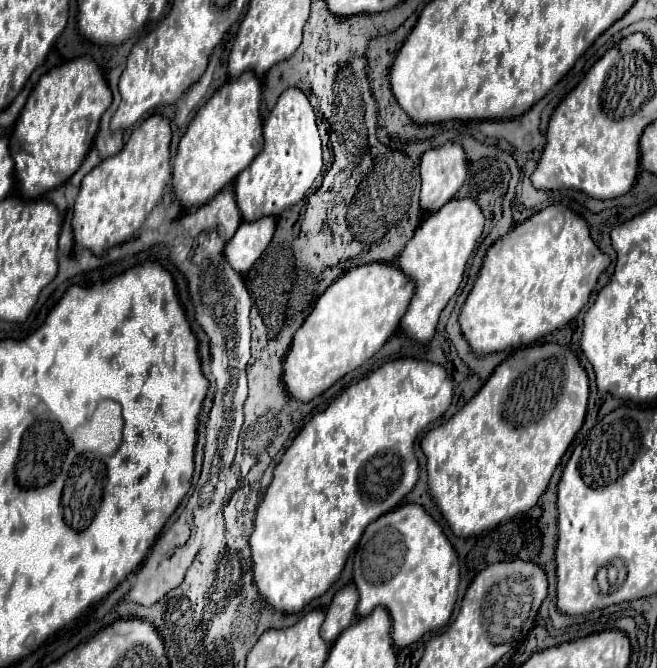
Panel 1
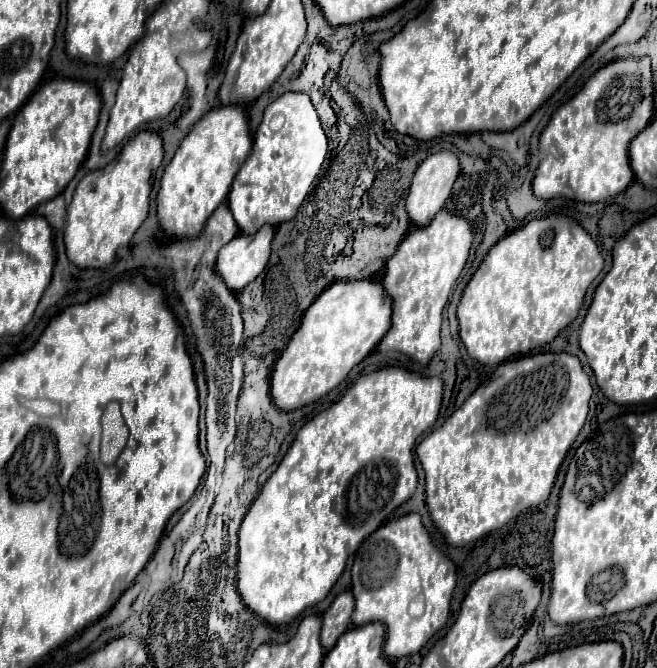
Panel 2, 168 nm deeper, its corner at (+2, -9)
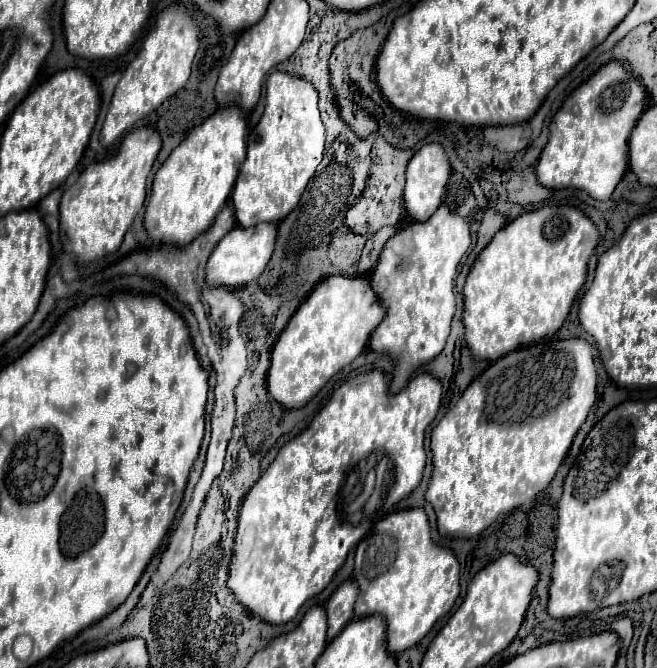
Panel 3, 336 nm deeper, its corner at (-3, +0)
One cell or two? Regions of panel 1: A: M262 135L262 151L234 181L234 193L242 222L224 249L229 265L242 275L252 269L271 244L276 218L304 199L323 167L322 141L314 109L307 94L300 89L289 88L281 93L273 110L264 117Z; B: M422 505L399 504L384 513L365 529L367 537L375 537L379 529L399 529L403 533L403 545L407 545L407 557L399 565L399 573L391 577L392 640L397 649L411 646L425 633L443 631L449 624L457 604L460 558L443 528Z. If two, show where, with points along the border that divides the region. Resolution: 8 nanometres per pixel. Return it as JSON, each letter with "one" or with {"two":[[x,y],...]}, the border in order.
{"A":{"two":[[275,218],[264,215],[252,221],[242,220]]},"B":"one"}

